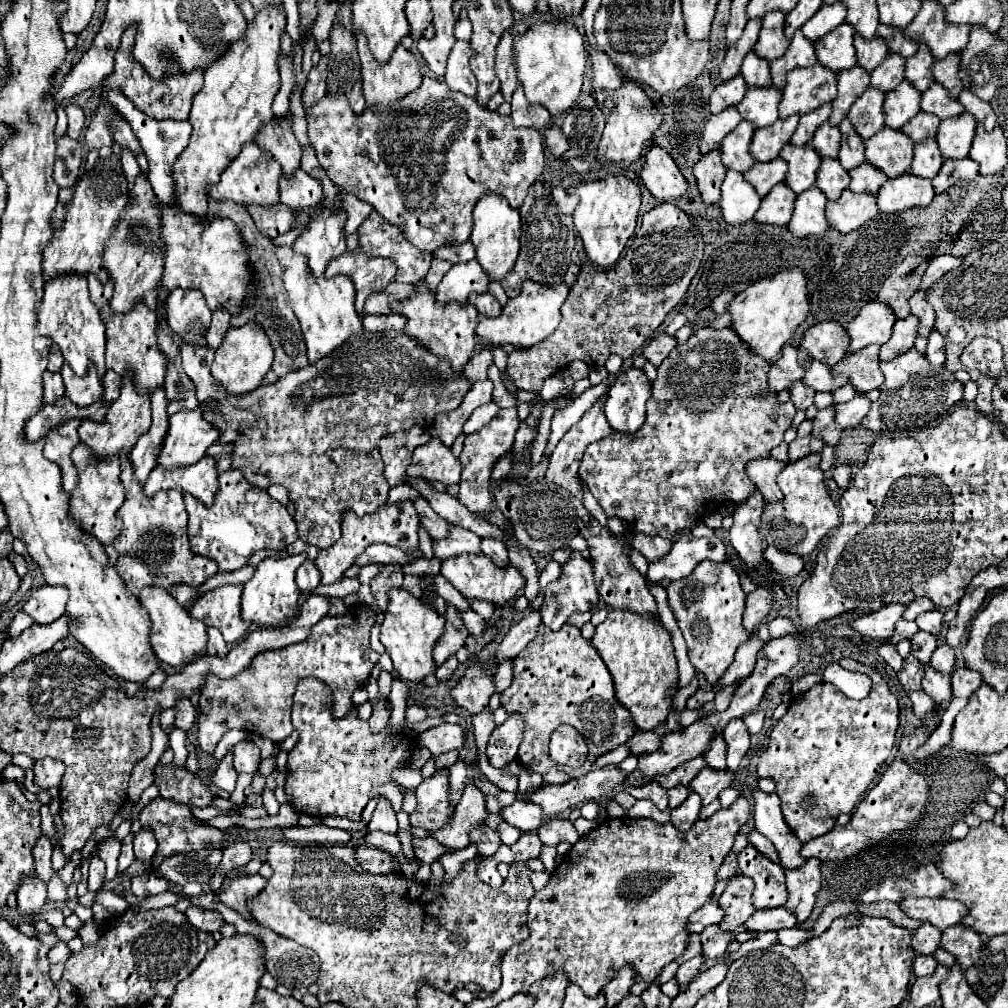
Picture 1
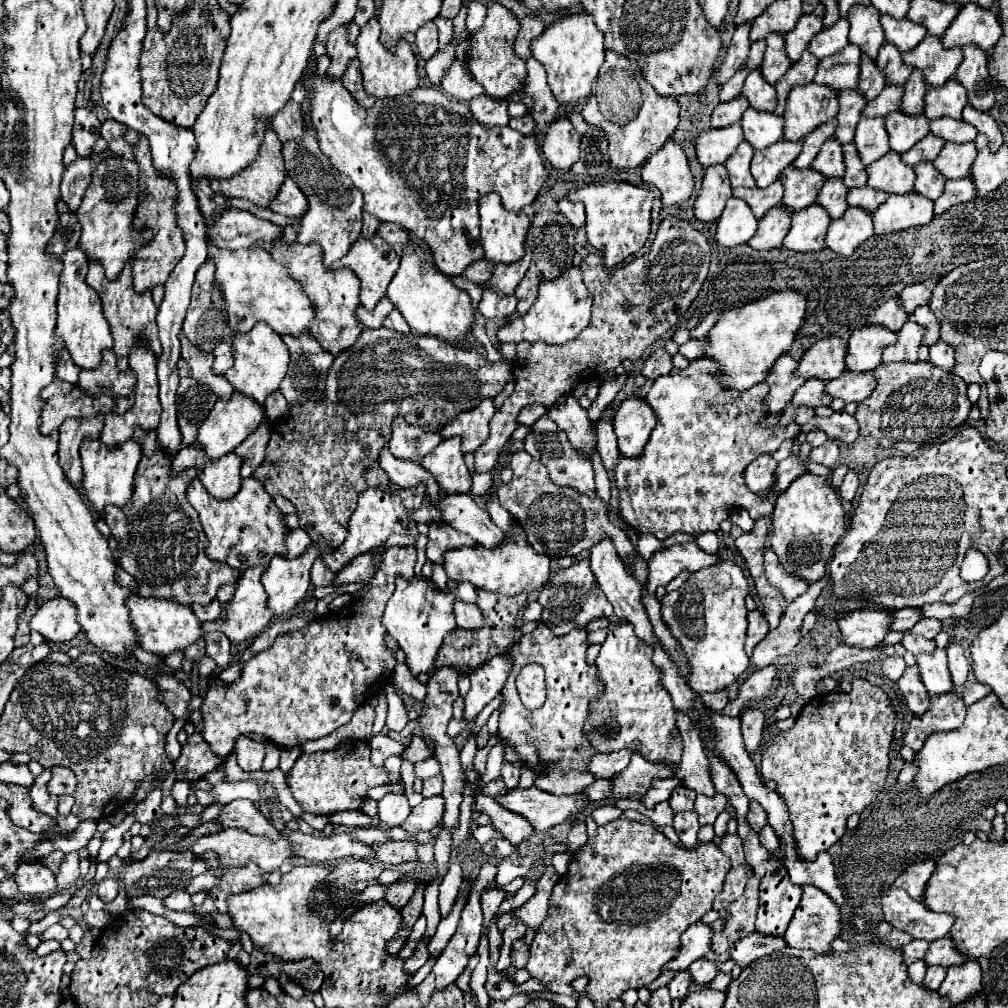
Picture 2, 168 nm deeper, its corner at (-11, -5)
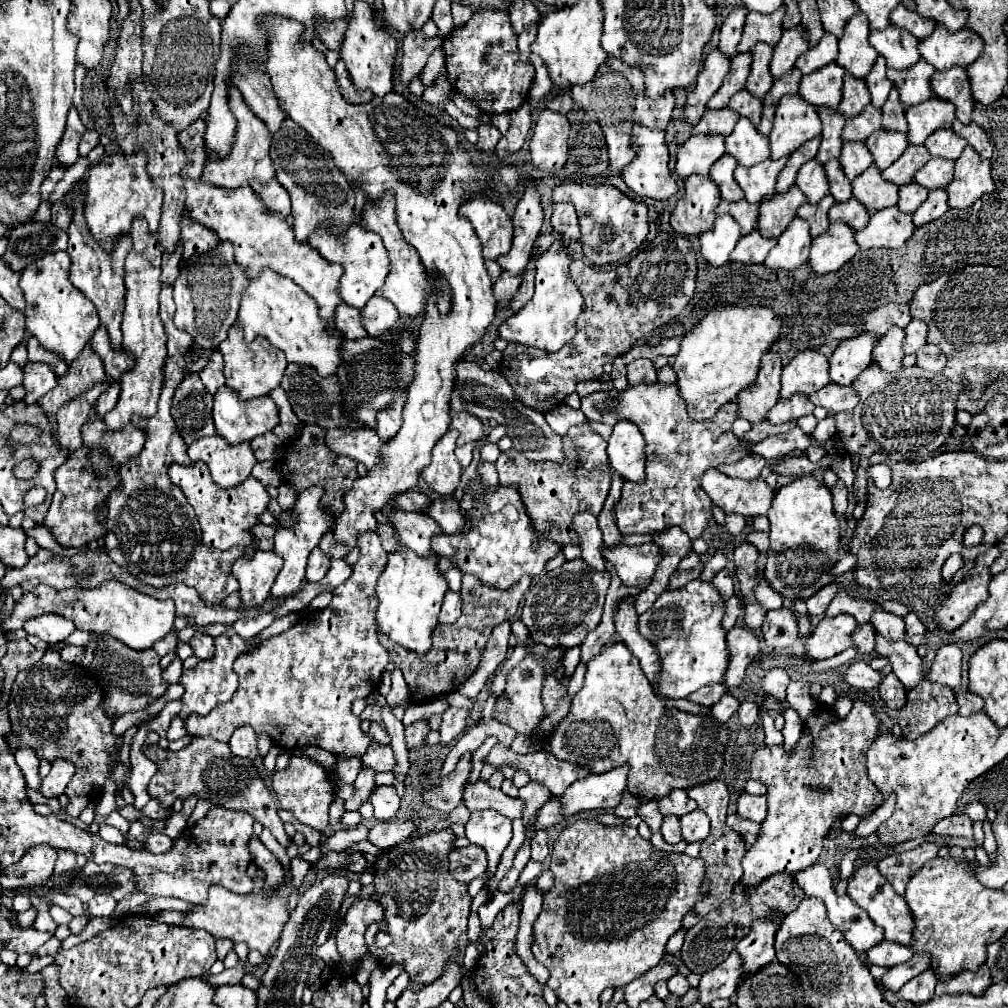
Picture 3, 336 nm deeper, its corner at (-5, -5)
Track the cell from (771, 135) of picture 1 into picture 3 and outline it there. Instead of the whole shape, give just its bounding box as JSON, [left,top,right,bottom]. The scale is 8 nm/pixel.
[735,157,789,203]

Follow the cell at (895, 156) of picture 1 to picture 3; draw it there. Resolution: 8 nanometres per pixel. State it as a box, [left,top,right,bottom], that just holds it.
[851,165,899,213]

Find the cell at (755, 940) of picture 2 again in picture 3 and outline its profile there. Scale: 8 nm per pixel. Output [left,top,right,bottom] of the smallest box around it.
[697,951,741,1007]

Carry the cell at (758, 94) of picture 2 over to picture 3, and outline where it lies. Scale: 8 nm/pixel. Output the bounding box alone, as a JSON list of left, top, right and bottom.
[729,89,761,127]

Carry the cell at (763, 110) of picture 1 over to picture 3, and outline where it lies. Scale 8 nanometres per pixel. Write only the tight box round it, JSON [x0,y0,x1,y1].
[725,119,769,167]

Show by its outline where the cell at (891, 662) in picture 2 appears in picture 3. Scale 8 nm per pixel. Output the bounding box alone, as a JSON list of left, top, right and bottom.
[843,661,881,691]

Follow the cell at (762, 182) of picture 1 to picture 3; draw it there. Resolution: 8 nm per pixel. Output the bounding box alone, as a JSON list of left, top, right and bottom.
[715,199,759,235]

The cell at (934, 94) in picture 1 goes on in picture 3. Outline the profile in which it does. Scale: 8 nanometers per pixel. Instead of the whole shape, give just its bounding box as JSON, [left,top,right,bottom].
[925,129,967,161]

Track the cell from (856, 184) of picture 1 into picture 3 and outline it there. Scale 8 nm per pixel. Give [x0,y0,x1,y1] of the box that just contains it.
[829,199,869,231]

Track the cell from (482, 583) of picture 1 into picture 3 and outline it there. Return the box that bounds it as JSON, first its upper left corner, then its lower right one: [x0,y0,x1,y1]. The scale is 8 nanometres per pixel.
[431,477,563,589]

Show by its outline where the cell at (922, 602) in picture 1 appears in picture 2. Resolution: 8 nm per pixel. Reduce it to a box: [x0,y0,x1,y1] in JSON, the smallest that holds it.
[891,607,923,631]

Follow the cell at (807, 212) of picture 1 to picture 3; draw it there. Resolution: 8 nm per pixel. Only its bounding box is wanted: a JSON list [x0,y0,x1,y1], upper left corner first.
[765,219,809,271]

